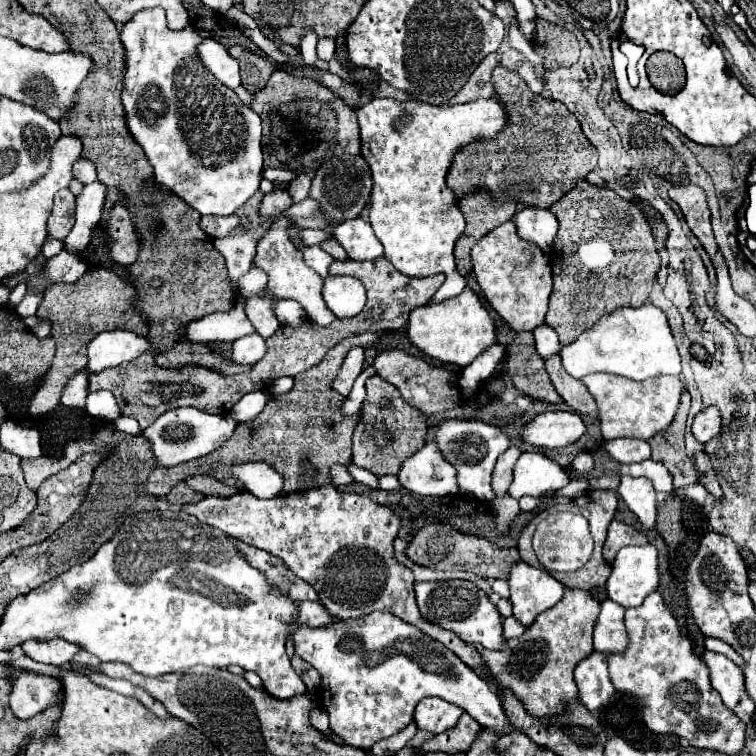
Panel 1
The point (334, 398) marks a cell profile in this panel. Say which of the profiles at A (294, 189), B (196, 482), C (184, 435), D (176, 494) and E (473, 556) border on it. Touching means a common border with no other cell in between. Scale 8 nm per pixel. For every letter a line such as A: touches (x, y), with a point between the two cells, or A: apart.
A: apart
B: touches (215, 477)
C: touches (199, 456)
D: touches (172, 487)
E: apart

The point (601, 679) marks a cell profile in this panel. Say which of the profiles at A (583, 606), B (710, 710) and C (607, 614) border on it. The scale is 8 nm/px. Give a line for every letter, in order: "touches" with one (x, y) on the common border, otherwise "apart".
A: touches (574, 669)
B: touches (609, 676)
C: touches (601, 651)

